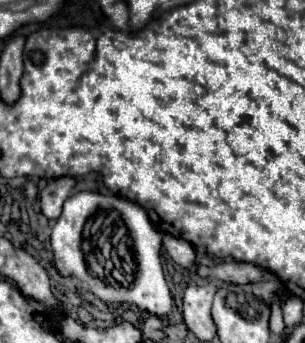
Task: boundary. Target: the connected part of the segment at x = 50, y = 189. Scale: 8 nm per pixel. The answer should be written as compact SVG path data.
M61 176L53 182L49 182L41 194L41 212L49 219L58 219L62 212L63 202L75 188L75 178L71 176Z

